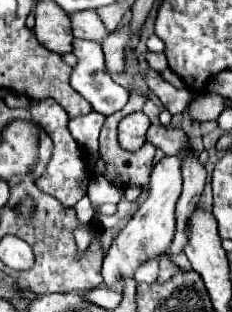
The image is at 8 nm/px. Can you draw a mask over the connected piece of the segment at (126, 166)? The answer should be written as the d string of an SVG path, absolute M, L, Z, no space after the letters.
M131 93L126 106L104 121L104 127L100 131L100 155L106 161L106 169L108 169L106 179L108 181L112 181L116 175L120 175L124 185L148 187L148 183L150 183L152 159L154 159L156 149L150 143L146 143L136 153L128 153L128 151L120 149L120 145L118 145L118 123L120 123L120 119L124 115L142 111L147 100L147 96Z

